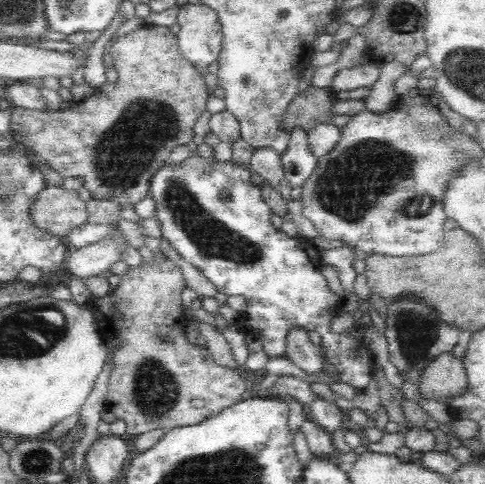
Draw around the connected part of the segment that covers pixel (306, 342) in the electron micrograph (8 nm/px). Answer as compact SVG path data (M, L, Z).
M289 327L285 342L285 356L304 373L316 375L323 370L319 347L312 344L308 331Z

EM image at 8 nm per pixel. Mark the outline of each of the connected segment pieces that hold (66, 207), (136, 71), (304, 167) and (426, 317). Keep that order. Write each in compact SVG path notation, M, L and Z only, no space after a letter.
M48 186L31 206L31 217L38 228L64 238L77 226L86 223L90 212L87 209L87 202L80 198L78 191L65 187Z
M145 24L139 29L120 37L111 46L111 57L113 58L113 66L118 73L118 79L115 83L106 82L101 87L96 88L96 95L93 99L77 103L73 109L61 111L34 111L13 107L11 109L10 130L18 131L20 133L19 142L29 146L35 156L45 160L52 167L52 170L56 170L58 174L62 174L65 178L82 178L84 188L90 190L94 200L113 200L122 205L136 204L149 195L152 177L166 164L171 150L174 150L176 146L187 145L193 141L196 122L207 111L207 100L210 94L208 94L208 85L202 73L182 56L177 43L177 35L166 26Z
M296 126L290 130L288 148L281 156L281 165L285 179L291 188L303 186L306 179L314 172L317 158L308 151L307 133Z
M396 301L388 304L388 318L385 320L385 336L389 349L390 363L397 369L403 382L419 386L426 368L442 354L450 354L458 345L460 332L448 324L440 324L438 314L418 302Z

